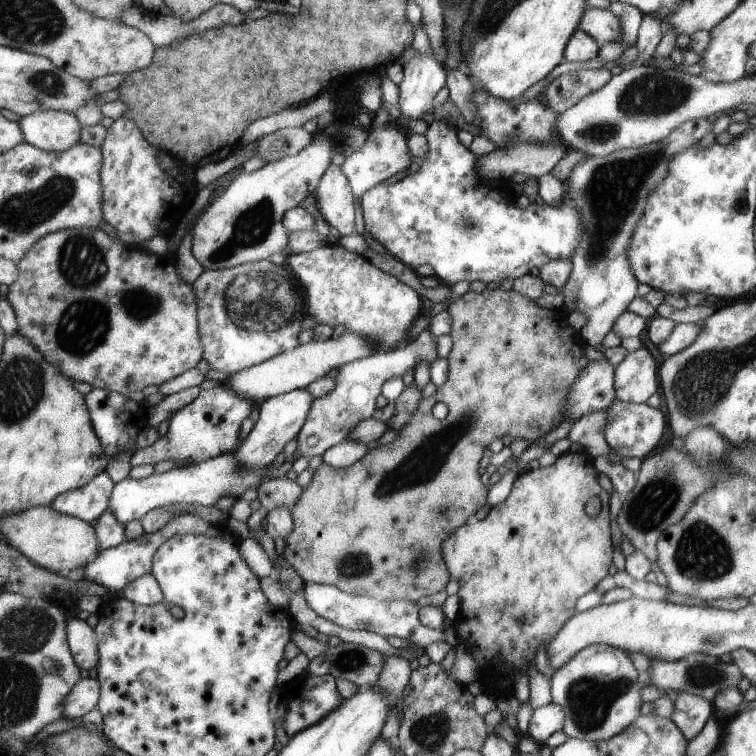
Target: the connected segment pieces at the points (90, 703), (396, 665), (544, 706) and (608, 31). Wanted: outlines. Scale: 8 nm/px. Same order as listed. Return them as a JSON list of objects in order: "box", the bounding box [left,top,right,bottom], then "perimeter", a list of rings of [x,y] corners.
[{"box":[66,677,101,718],"perimeter":[[[91,677],[82,678],[75,684],[72,692],[66,698],[66,718],[81,718],[99,704],[101,686],[98,680]]]},{"box":[376,657,410,699],"perimeter":[[[386,657],[376,686],[397,699],[410,682],[410,661],[400,657]]]},{"box":[528,702,565,746],"perimeter":[[[540,702],[534,708],[529,720],[528,736],[530,736],[538,746],[546,745],[546,740],[558,730],[563,730],[565,712],[558,703]]]},{"box":[578,7,622,43],"perimeter":[[[587,7],[580,19],[578,30],[586,31],[603,43],[618,41],[622,32],[621,20],[608,8]]]}]

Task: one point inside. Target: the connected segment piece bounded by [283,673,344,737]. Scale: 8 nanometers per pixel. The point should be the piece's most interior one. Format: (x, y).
(319, 697)

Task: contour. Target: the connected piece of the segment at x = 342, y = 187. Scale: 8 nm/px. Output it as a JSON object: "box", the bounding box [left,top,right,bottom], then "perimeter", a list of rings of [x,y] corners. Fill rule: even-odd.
{"box":[312,164,358,237],"perimeter":[[[330,164],[312,193],[320,214],[339,230],[341,237],[358,234],[354,228],[354,194],[348,181],[342,168]]]}

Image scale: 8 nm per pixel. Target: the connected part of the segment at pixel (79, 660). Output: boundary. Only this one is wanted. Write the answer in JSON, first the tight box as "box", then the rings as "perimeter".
{"box":[68,618,98,671],"perimeter":[[[79,618],[68,619],[68,644],[75,655],[76,664],[84,671],[97,668],[98,639],[95,630]]]}

